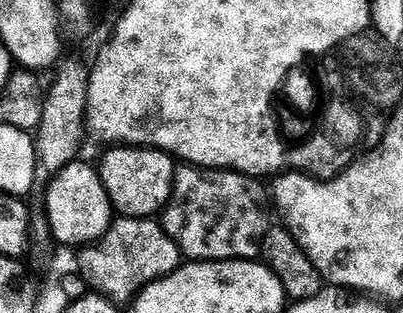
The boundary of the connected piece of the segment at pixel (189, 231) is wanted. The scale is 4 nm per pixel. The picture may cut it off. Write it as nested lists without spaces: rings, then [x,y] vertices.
[[[177,166],[172,195],[162,212],[162,226],[185,260],[193,263],[217,263],[231,259],[260,259],[260,246],[266,237],[270,195],[259,178],[219,167]]]

